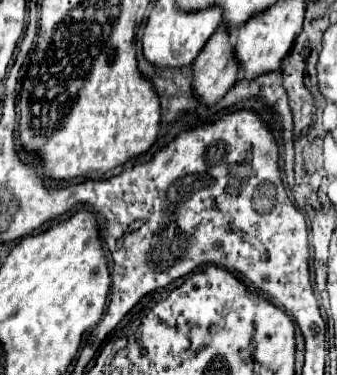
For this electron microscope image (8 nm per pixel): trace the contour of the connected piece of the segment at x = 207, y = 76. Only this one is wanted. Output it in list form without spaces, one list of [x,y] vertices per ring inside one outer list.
[[[219,27],[193,61],[193,91],[203,105],[213,107],[239,79],[229,31]]]

